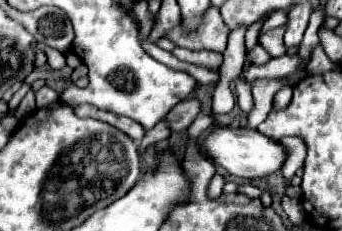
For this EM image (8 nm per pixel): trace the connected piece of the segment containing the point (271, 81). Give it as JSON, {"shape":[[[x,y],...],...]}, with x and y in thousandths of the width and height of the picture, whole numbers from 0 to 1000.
{"shape":[[[749,338],[737,355],[737,416],[743,416],[743,476],[725,494],[725,528],[737,554],[749,554],[760,528],[778,519],[789,468],[795,468],[795,424],[813,390],[830,372],[848,372],[854,355],[836,338]]]}

